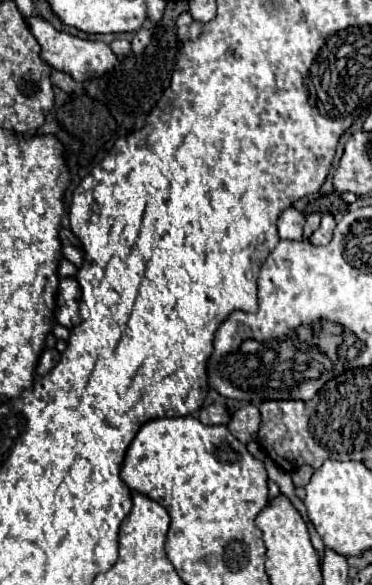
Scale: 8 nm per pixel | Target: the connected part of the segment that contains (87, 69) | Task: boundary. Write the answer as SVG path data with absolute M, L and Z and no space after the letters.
M40 16L26 18L26 24L32 30L36 42L40 44L40 58L50 68L66 72L74 80L84 82L84 80L96 78L96 74L106 74L106 70L112 70L114 66L118 66L118 58L114 56L114 52L110 50L110 46L104 44L104 42L100 42L100 40L84 40L84 38L72 36L68 32L58 32L50 22L46 22Z

